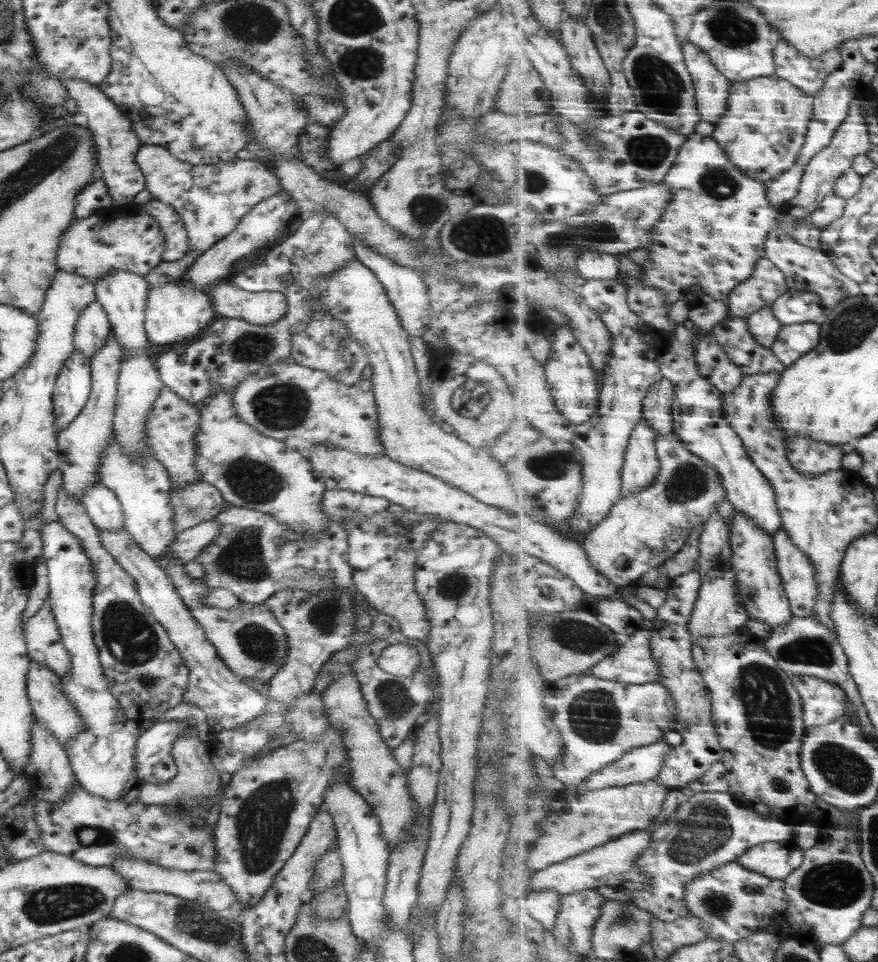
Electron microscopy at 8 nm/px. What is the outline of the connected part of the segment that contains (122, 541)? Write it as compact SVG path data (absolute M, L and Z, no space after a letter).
M99 530L102 546L114 560L134 579L142 604L166 629L168 638L180 651L190 678L183 702L196 705L206 713L206 720L215 734L223 731L240 731L248 723L266 713L266 697L248 688L230 668L223 663L212 643L206 638L202 626L194 620L188 607L182 602L170 577L160 565L134 542L131 534L121 530Z

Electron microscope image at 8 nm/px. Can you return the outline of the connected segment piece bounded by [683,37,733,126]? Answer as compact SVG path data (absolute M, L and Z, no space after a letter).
M689 37L684 39L683 47L689 71L693 73L697 84L697 99L702 120L717 126L729 111L732 81L714 66L711 56Z

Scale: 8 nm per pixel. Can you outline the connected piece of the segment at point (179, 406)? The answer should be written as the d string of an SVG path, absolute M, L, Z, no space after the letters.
M163 385L160 396L154 401L151 413L147 416L145 431L153 456L164 465L170 477L171 491L200 482L200 476L194 466L197 455L195 436L199 422L200 413L196 406L182 400L170 388Z

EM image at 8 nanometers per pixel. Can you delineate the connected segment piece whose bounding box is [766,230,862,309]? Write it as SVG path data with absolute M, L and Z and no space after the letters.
M774 230L770 234L770 240L766 242L766 251L767 258L786 274L790 290L815 292L822 297L824 306L827 308L834 309L842 304L843 300L862 294L860 282L856 282L850 276L843 274L832 261L832 258L822 249L810 248L810 246L800 244L798 240L794 240L784 230Z

